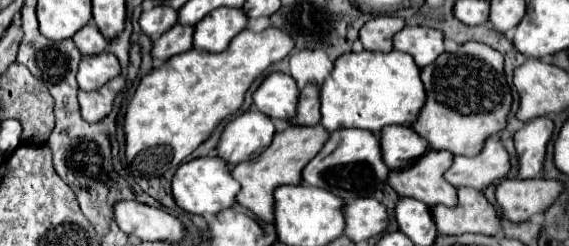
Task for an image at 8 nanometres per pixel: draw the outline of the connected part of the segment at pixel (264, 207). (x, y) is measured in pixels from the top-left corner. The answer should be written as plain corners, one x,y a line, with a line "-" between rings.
289,125
285,131
275,133
269,149
265,149
253,161
239,163
231,169
233,179
241,185
241,191
237,195
237,205
249,209
255,217
259,217
265,223
273,221
273,191
275,191
275,187
291,185
291,183
299,185
305,163
309,163
309,159
313,159
317,155
317,151
323,147
327,137
329,137
329,133
321,125
317,125
317,127

